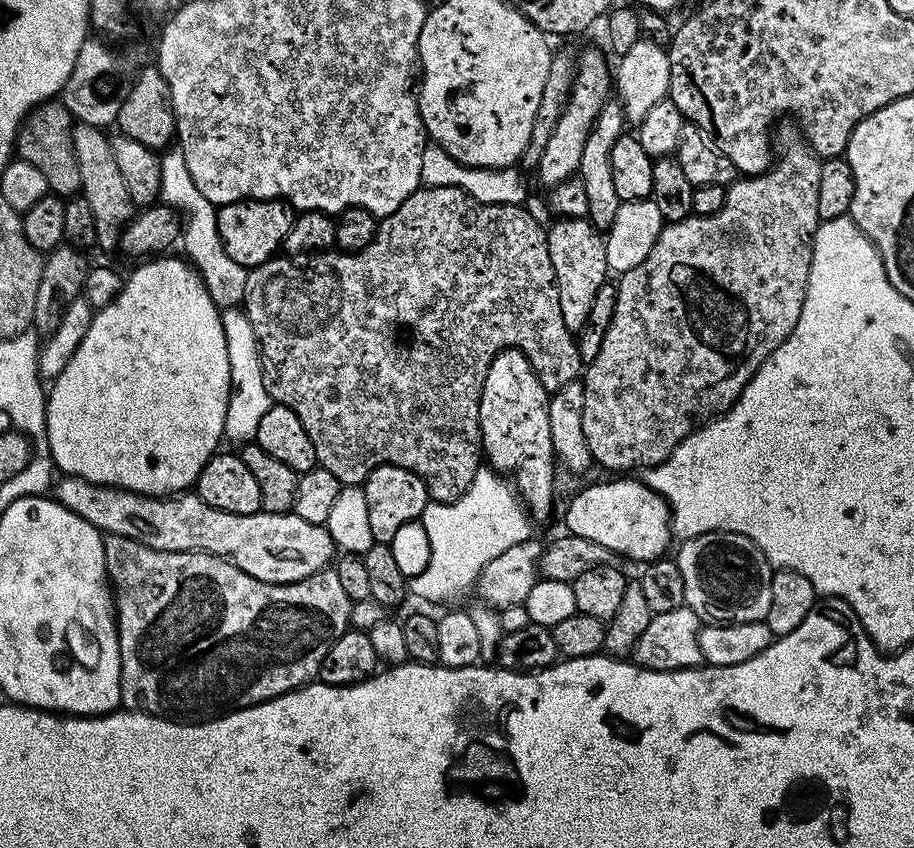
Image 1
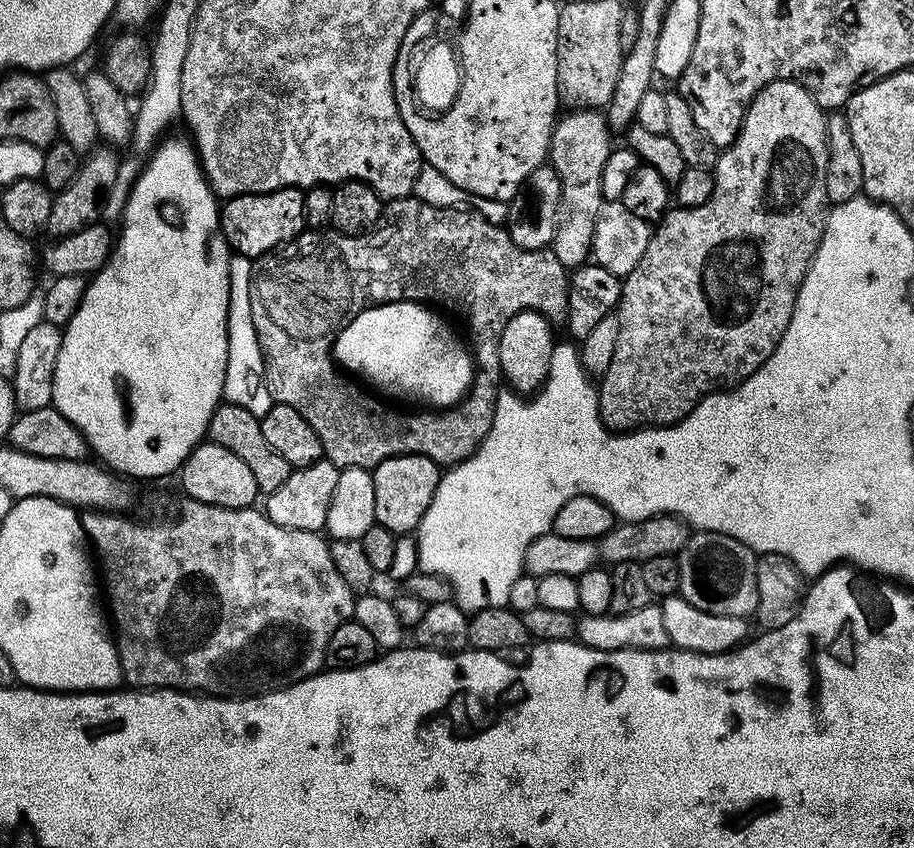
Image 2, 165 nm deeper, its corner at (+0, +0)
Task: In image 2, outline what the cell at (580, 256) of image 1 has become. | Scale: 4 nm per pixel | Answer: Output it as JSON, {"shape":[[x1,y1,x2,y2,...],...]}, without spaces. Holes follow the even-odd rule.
{"shape":[[572,110,569,116,561,115,552,130,552,146,550,149,550,167,556,171,562,182,562,198,560,199,560,213,556,223,556,233,550,245,552,253,562,262,564,267,571,270,579,264,589,263,594,242,594,222,598,222,598,210,605,201,602,192,602,172,607,158,613,152,614,143,610,135,607,119,596,110]]}

